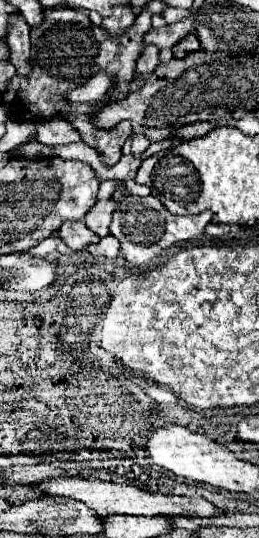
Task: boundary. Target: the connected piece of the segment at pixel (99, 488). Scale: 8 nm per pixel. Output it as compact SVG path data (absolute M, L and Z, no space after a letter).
M58 477L50 481L38 483L40 491L48 491L50 495L62 495L70 499L84 501L90 509L96 511L100 517L108 515L164 515L164 517L178 517L178 515L194 515L194 517L206 517L208 511L214 507L204 497L182 497L182 495L164 495L164 493L152 493L146 489L138 489L132 485L118 485L118 483L106 483L106 481L88 481L78 477Z

